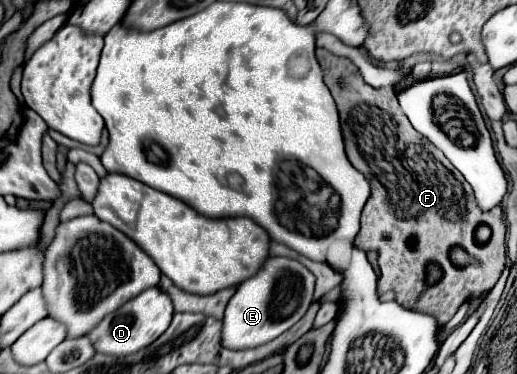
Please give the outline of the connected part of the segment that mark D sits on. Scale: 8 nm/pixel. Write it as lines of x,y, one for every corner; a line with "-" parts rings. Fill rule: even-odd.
150,287
150,289
142,291
138,297
130,299
118,311
110,313
98,327
94,327
88,333
88,339
92,341
92,345
98,353
114,355
114,357
132,355
132,353
138,353
140,349
148,347
150,343
154,343
170,325
172,315
174,315
174,309
172,309
170,297
164,291
160,291
158,287

